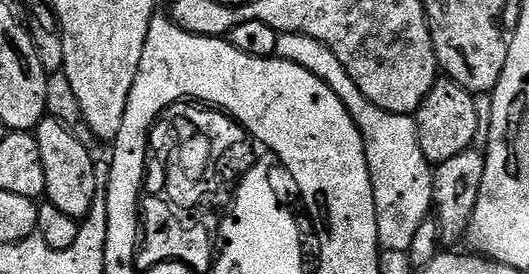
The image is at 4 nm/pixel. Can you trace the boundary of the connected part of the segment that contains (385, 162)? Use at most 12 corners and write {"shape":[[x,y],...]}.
{"shape":[[312,37],[276,56],[320,77],[360,129],[379,248],[409,252],[431,214],[433,170],[417,120],[360,93]]}

